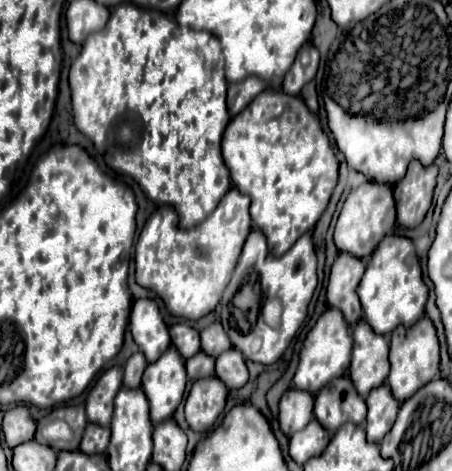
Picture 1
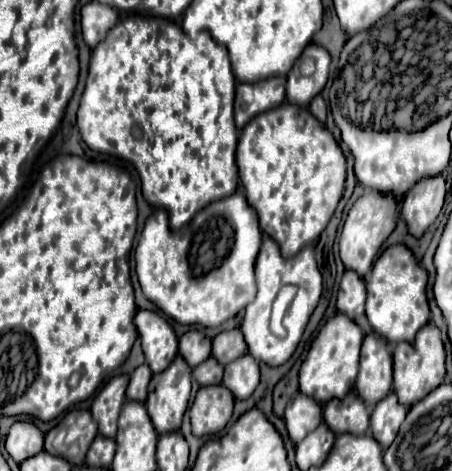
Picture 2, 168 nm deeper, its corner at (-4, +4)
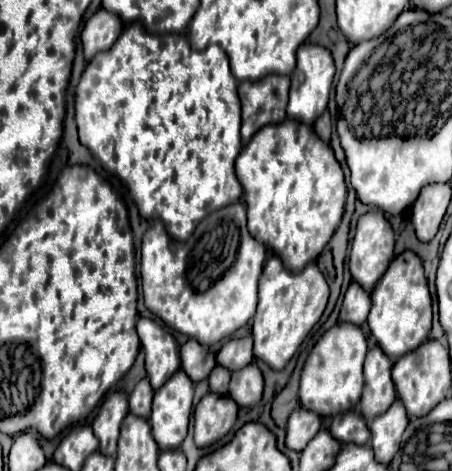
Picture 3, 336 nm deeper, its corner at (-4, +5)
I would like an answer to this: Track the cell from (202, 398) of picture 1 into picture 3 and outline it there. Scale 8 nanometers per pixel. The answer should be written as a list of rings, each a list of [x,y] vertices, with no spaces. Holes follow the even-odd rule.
[[[206,393],[194,409],[194,441],[198,447],[208,447],[222,439],[236,421],[238,407],[230,395]]]

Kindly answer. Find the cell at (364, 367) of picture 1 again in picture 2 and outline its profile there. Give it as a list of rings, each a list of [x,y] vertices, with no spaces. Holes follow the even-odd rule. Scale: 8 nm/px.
[[[370,334],[362,344],[356,394],[366,406],[374,408],[388,392],[392,392],[392,354],[384,340]]]

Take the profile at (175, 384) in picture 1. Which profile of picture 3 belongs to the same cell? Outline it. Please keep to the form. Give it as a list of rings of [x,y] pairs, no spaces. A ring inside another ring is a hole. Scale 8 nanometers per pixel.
[[[176,371],[176,375],[156,391],[150,425],[160,449],[180,447],[184,441],[192,413],[192,395],[194,385],[184,371]]]

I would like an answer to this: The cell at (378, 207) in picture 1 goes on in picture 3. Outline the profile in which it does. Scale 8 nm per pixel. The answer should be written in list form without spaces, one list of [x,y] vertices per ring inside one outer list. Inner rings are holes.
[[[372,209],[372,211],[360,215],[360,219],[356,223],[354,239],[350,243],[350,273],[352,273],[352,279],[358,281],[366,291],[372,291],[376,281],[384,275],[392,257],[394,257],[394,231],[392,231],[392,225],[388,223],[388,219],[384,217],[384,213],[378,211],[378,209]]]

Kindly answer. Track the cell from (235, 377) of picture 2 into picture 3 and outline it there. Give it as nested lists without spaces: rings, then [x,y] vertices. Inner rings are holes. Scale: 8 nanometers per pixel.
[[[250,363],[248,367],[240,371],[232,371],[230,379],[230,397],[240,407],[250,407],[260,401],[264,389],[264,379],[256,363]]]

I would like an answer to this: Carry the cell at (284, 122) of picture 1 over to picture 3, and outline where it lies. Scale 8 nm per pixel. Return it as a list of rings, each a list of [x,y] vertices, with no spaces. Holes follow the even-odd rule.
[[[284,119],[284,123],[272,123],[272,127],[260,127],[260,131],[256,131],[250,143],[236,157],[236,175],[244,189],[250,235],[268,245],[290,271],[300,271],[306,263],[314,261],[338,227],[346,203],[344,173],[332,147],[324,143],[312,127]]]

